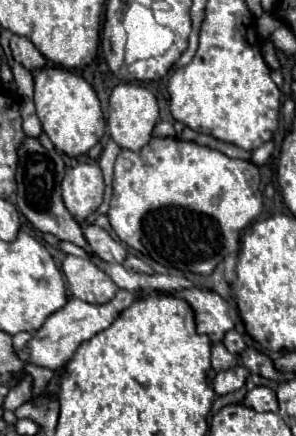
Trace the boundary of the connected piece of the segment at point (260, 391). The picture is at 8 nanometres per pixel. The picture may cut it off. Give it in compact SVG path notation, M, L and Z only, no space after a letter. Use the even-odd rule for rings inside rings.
M256 386L254 390L250 390L242 404L256 412L278 412L276 394L272 388L266 388L266 386Z

